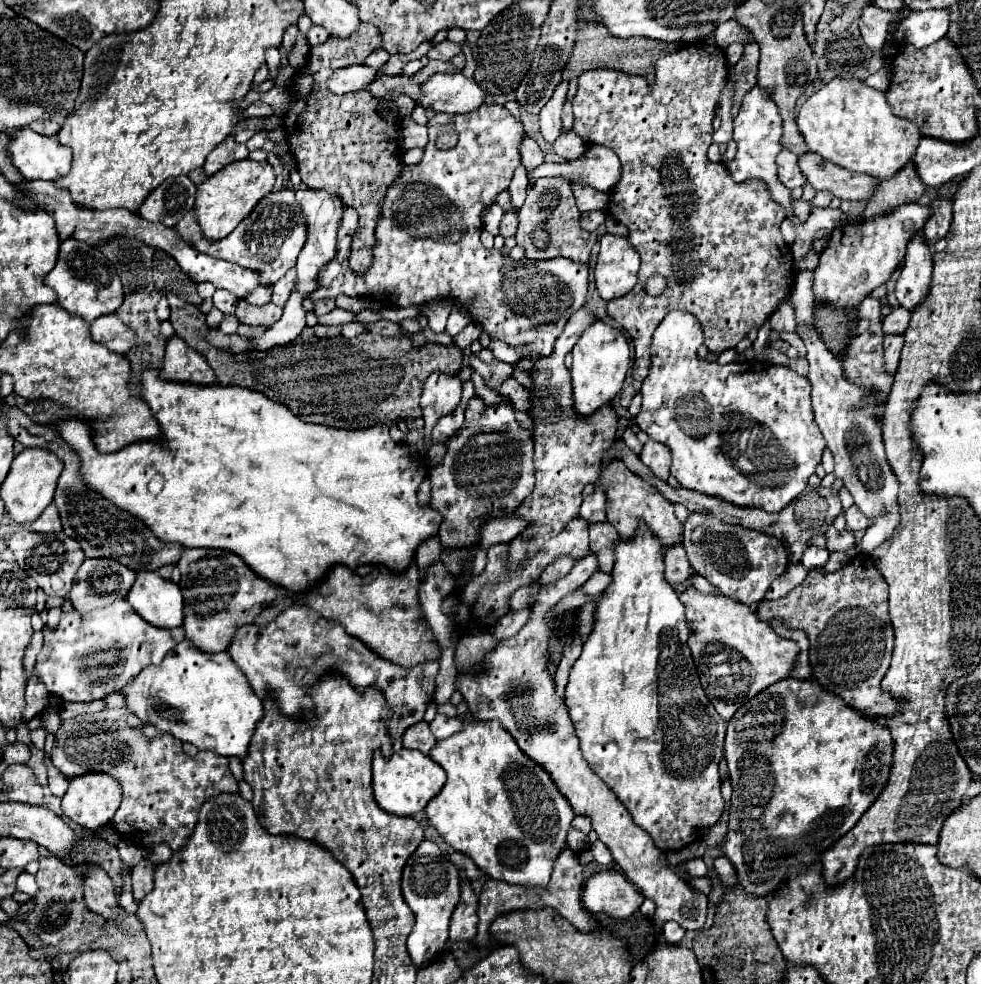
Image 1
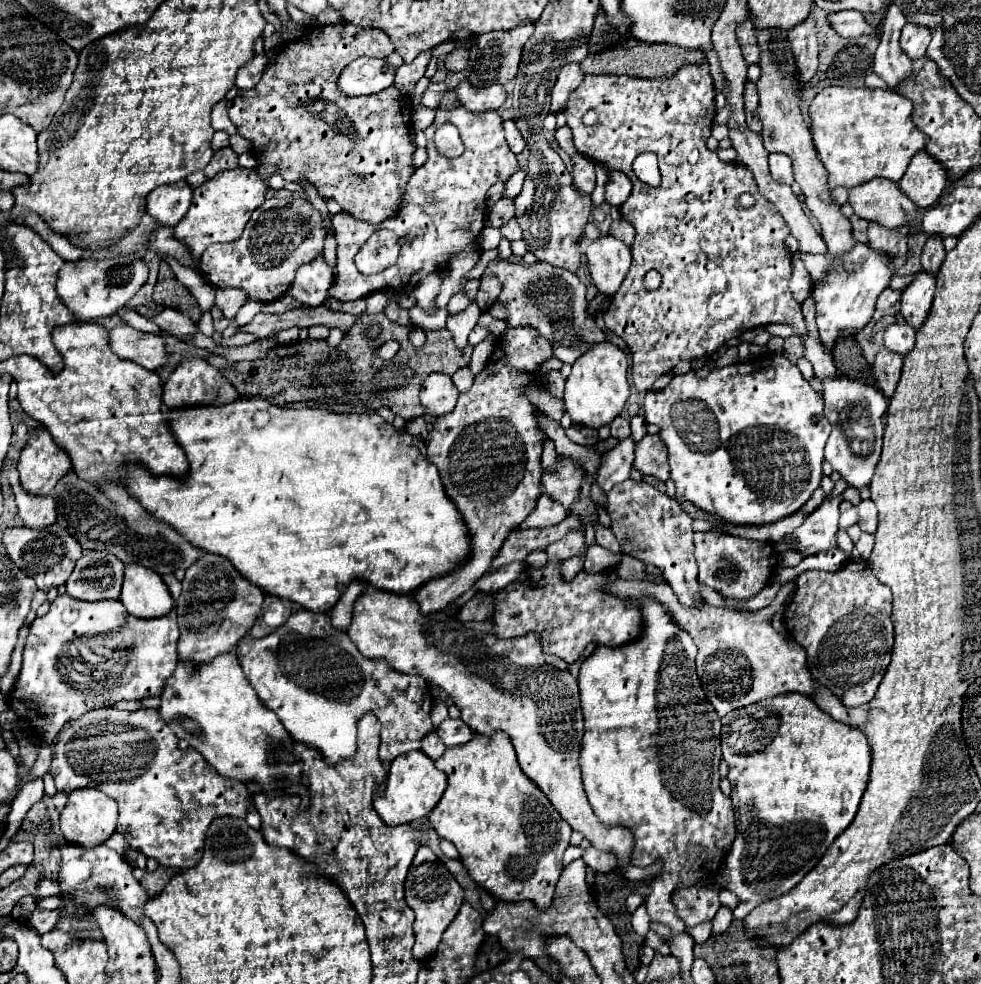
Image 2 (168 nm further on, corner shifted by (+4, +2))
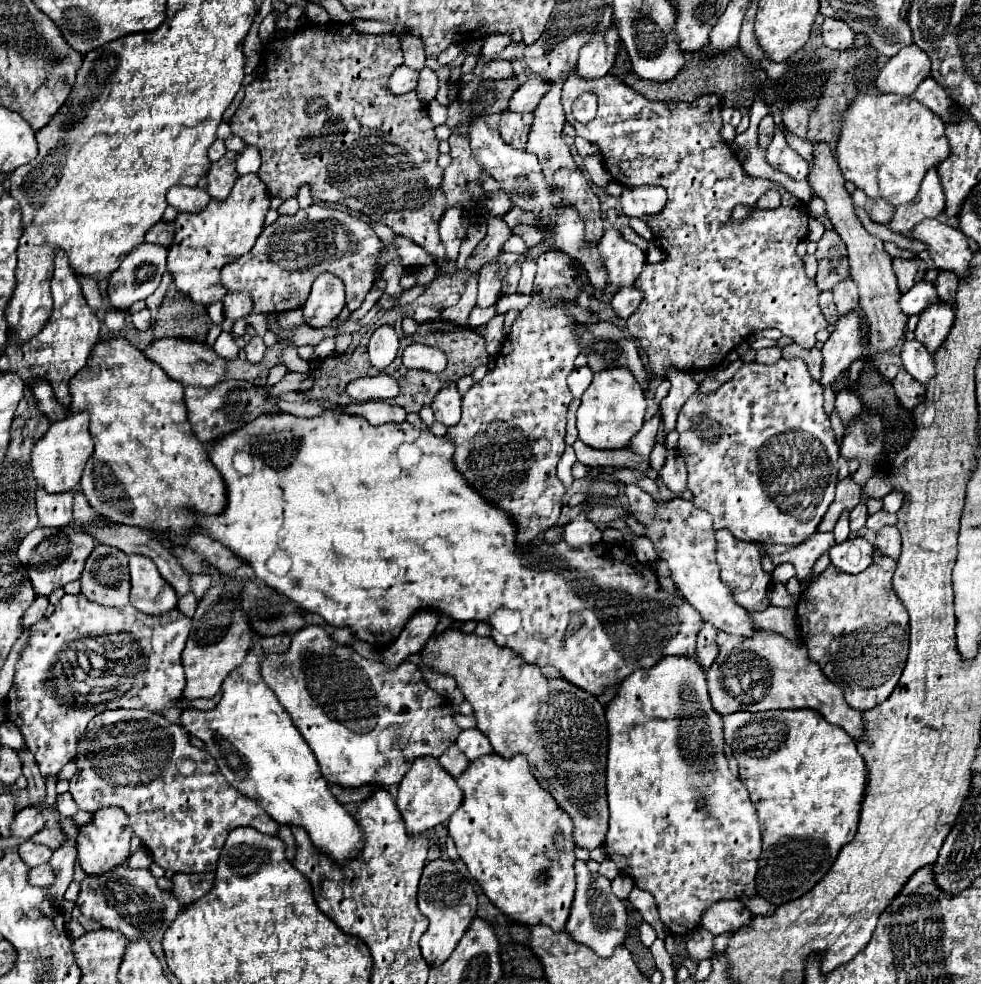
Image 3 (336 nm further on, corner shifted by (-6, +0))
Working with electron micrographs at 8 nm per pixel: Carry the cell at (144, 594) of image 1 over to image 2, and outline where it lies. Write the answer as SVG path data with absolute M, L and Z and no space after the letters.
M125 566L121 602L137 618L159 618L171 612L173 598L161 576L145 566Z

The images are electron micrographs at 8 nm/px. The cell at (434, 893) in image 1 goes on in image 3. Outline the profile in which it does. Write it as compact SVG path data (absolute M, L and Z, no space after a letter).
M439 858L439 860L431 860L425 864L423 874L421 874L421 882L419 882L417 900L419 900L421 914L425 914L429 918L429 928L421 936L421 942L419 942L421 954L429 966L431 964L439 966L449 958L449 954L453 952L453 948L461 940L463 932L467 930L467 926L475 918L477 896L475 896L471 884L459 874L455 864Z

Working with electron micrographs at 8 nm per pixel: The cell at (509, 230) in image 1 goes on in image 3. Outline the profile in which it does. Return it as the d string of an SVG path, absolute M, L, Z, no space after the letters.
M525 224L513 228L513 234L517 234L529 248L537 246L543 240L543 234L537 228L531 228L531 226L525 226Z

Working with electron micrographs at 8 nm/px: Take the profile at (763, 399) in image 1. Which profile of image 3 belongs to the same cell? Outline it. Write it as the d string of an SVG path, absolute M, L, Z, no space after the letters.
M779 360L775 366L765 366L765 364L743 364L739 372L721 384L715 392L703 394L697 392L693 394L681 408L679 418L677 418L677 432L679 432L679 444L677 450L685 458L687 464L687 488L693 492L693 504L713 516L713 528L721 530L727 528L735 538L739 540L749 540L749 542L765 542L765 544L801 544L811 536L811 532L817 530L817 524L821 522L823 514L827 512L829 504L835 498L835 484L837 484L837 458L839 458L839 444L835 438L835 432L831 428L829 416L823 410L823 392L821 384L815 382L809 372L807 364L803 360Z

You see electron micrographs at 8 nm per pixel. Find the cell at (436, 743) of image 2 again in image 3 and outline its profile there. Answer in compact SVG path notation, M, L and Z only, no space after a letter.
M451 744L439 756L439 762L451 776L459 776L459 772L463 772L463 768L467 768L467 764L469 764L469 760L463 756L463 752L459 752L459 748L455 744Z

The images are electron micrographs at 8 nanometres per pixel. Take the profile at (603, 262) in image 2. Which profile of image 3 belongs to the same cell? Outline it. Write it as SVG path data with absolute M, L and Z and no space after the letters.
M609 228L597 244L613 286L633 286L645 266L645 252L621 238L619 230Z

